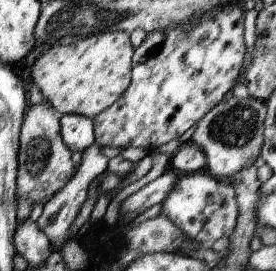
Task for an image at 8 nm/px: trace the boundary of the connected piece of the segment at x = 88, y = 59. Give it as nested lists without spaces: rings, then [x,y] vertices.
[[[107,32],[89,36],[77,43],[54,45],[41,50],[33,65],[32,83],[36,83],[45,102],[49,103],[58,115],[79,114],[92,120],[104,109],[113,105],[129,87],[131,81],[131,57],[133,47],[129,41],[129,32]]]

